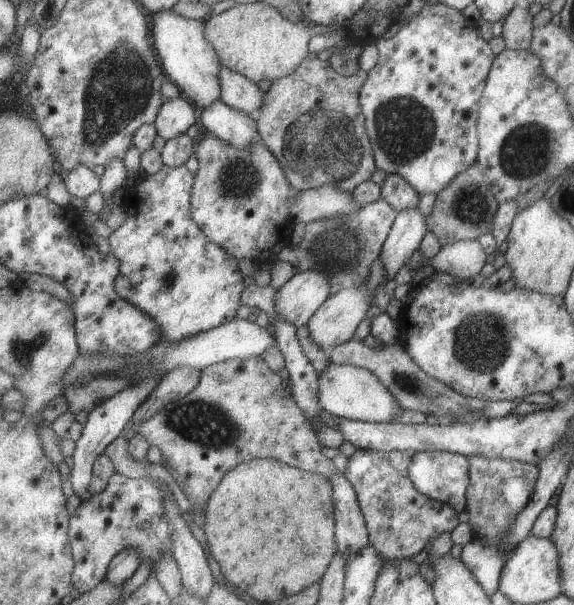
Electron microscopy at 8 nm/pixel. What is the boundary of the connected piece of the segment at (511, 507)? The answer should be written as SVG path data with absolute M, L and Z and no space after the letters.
M467 456L470 484L466 491L469 524L474 537L482 536L486 544L498 546L506 536L508 526L516 520L516 514L528 504L534 494L539 477L539 468L534 464L501 458L484 458L484 456Z

